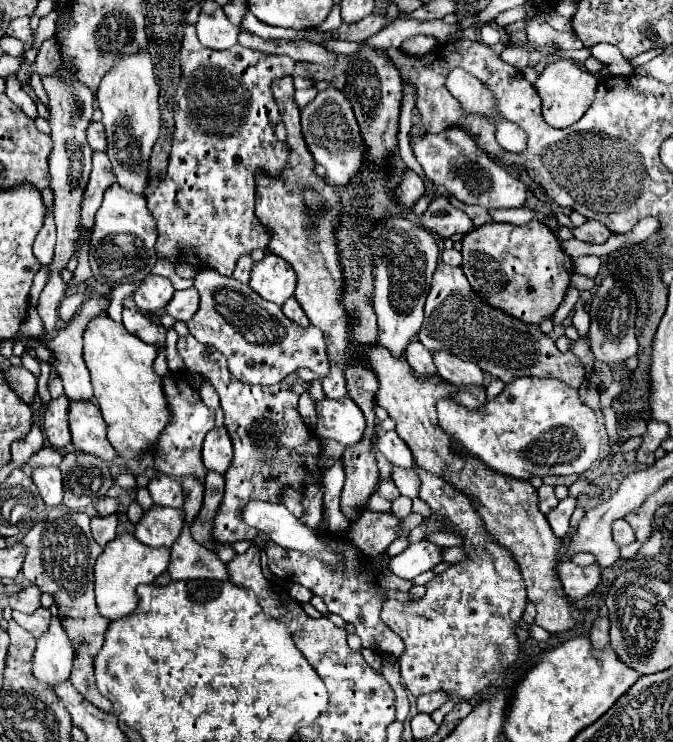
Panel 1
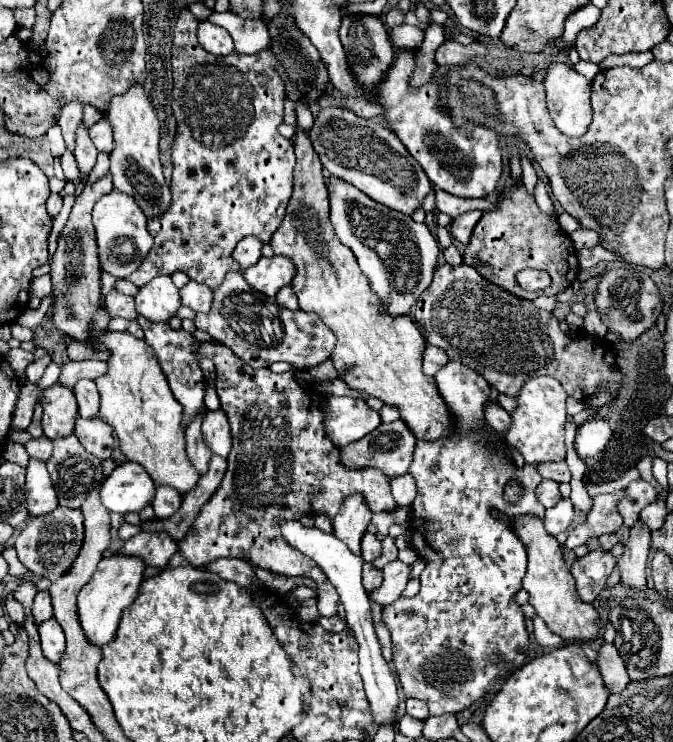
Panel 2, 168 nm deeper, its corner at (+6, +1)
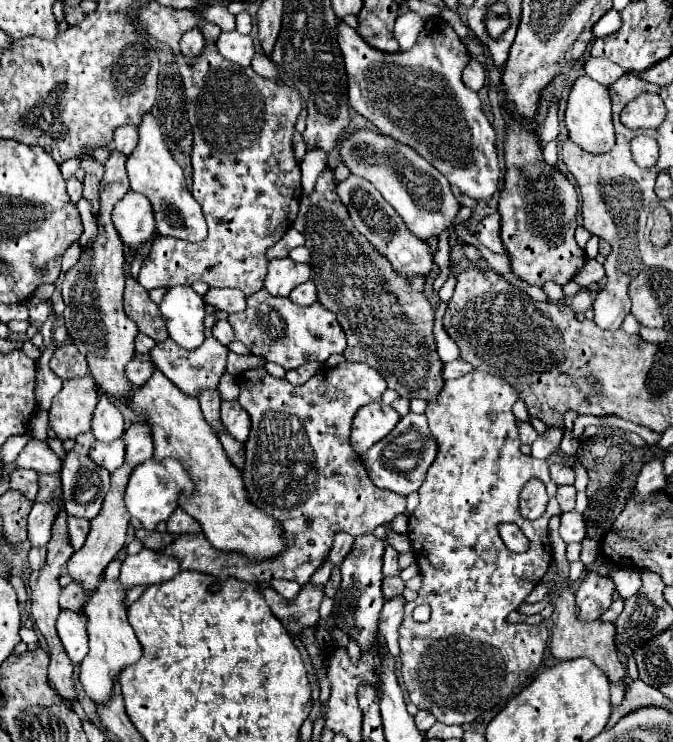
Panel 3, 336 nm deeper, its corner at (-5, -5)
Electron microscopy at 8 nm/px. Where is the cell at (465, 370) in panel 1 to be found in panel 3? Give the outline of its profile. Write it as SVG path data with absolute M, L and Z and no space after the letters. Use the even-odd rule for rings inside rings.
M470 371L466 377L446 381L438 397L426 407L430 431L438 441L438 457L418 489L420 505L410 515L408 523L408 539L412 541L412 551L416 551L422 587L416 601L406 603L404 607L404 621L400 627L400 659L402 679L410 701L418 709L430 711L440 723L446 725L472 723L502 699L510 699L530 685L538 667L542 665L550 637L546 623L526 625L506 621L508 613L518 609L546 575L554 559L548 537L548 521L552 515L562 513L556 501L556 483L550 479L548 463L520 453L520 437L516 417L512 413L512 405L516 401L518 391L502 377L484 371ZM530 479L540 479L550 495L546 513L534 521L520 515L520 491ZM502 523L514 523L522 529L522 533L530 539L530 549L526 553L512 553L504 545L498 533L498 525ZM422 603L430 605L432 609L426 623L412 619L412 609Z

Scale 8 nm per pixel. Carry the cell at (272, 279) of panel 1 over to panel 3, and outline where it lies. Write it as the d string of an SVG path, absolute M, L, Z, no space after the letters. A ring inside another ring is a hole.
M290 257L286 259L272 259L268 265L268 275L264 279L264 287L272 295L288 297L290 291L310 279L310 265L296 263Z

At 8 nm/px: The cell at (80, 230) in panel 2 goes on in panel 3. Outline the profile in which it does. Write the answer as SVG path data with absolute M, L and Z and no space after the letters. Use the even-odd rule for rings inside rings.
M112 149L108 161L104 163L104 177L100 189L100 215L98 215L98 237L88 251L82 253L78 265L66 271L62 283L62 297L66 303L64 321L72 343L80 353L88 357L88 365L96 385L112 395L118 401L126 401L132 393L132 383L126 379L126 365L133 359L134 340L140 333L136 323L124 313L124 243L116 233L112 223L114 205L128 193L128 175L126 175L126 155Z

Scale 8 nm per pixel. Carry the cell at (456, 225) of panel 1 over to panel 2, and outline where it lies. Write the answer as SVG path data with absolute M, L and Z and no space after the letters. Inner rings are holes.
M469 211L469 213L463 213L459 217L455 217L449 225L449 233L459 241L459 243L469 243L469 237L471 237L471 231L475 227L475 223L481 219L481 211Z

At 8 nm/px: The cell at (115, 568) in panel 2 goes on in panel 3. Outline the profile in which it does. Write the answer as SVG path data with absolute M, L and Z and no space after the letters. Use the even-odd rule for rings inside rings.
M102 581L96 589L96 595L88 601L84 611L88 613L88 635L90 635L90 653L80 663L80 683L86 695L96 703L104 705L112 697L112 689L120 671L142 657L142 645L134 635L126 619L126 607L122 603L126 591L118 581Z

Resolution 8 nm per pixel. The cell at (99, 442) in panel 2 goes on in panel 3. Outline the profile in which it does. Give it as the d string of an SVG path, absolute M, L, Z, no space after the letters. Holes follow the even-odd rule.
M118 439L118 441L110 441L110 443L104 443L104 441L94 441L92 449L90 449L90 457L96 465L108 469L110 473L114 469L118 469L124 461L124 441Z

